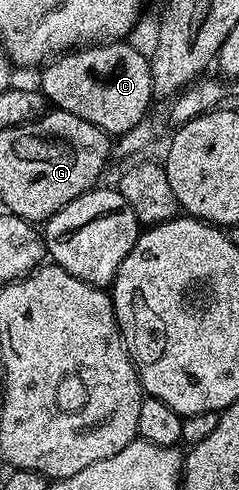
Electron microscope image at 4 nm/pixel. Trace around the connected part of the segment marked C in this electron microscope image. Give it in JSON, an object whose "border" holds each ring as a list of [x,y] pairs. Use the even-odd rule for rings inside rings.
{"border":[[[124,40],[88,44],[75,52],[64,52],[53,57],[39,71],[41,72],[39,89],[55,109],[70,112],[94,124],[109,136],[119,136],[130,132],[139,122],[149,117],[148,105],[151,104],[152,98],[154,99],[154,91],[152,89],[152,63],[149,55],[135,50],[132,46],[127,46],[128,44]]]}

